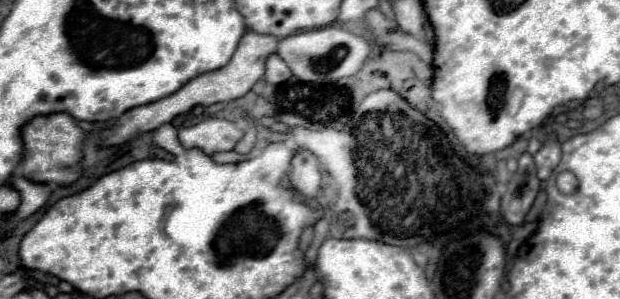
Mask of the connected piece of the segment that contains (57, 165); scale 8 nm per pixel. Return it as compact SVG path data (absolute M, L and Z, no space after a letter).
M68 113L54 115L38 115L24 123L22 127L22 143L24 157L22 169L24 177L36 183L74 183L80 177L80 161L82 161L82 145L84 133L76 125L76 119Z

